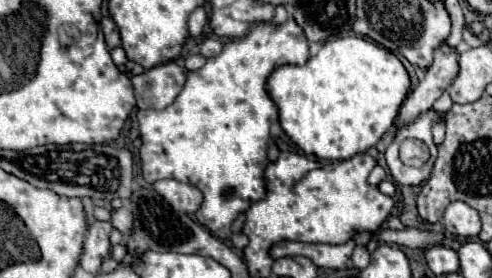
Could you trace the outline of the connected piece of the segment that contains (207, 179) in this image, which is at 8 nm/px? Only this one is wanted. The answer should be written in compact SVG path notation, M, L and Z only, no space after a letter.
M287 20L285 24L257 24L245 38L231 40L223 46L219 56L207 58L207 64L199 70L187 74L187 82L175 102L159 112L139 110L139 134L141 134L141 172L143 178L153 184L163 178L173 178L185 184L191 184L201 190L203 204L197 210L195 218L201 226L205 226L219 240L231 238L233 220L245 212L251 202L265 198L265 166L267 160L267 140L269 128L277 122L279 112L275 102L267 92L267 78L279 66L293 64L301 66L309 58L307 38L303 30L295 24L295 20Z

